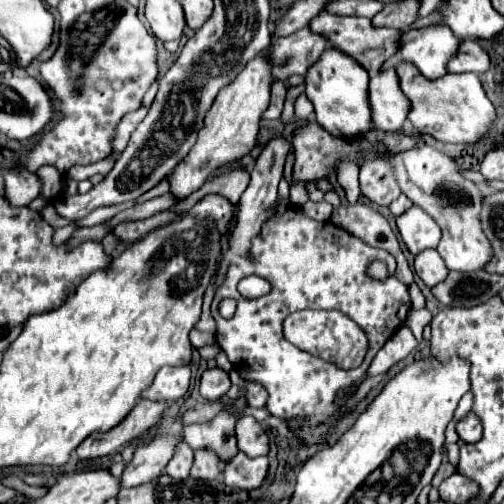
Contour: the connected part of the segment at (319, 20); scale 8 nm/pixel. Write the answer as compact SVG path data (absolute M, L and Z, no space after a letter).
M321 11L317 17L309 21L309 29L317 35L323 35L331 43L331 47L353 57L367 71L379 71L381 65L397 51L397 45L399 45L395 29L387 29L387 27L375 29L371 21L365 17L339 17L339 15L329 15Z

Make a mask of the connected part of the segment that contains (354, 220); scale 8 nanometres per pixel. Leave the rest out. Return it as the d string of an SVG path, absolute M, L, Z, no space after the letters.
M341 205L333 211L329 221L335 223L337 227L347 229L351 235L359 237L367 245L389 251L397 259L395 277L399 281L403 281L405 285L413 283L413 271L401 251L401 245L393 233L389 221L379 211L375 211L369 205Z

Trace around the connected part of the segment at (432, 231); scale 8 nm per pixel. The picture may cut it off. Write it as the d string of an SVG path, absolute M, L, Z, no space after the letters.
M417 205L409 207L397 217L397 227L413 255L417 255L421 249L435 249L441 239L441 229L435 219Z

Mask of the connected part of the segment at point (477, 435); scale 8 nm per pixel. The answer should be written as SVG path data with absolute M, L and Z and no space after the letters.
M475 413L465 415L457 423L457 433L459 433L461 441L465 441L465 443L477 443L483 437L483 427L481 427L479 417Z

